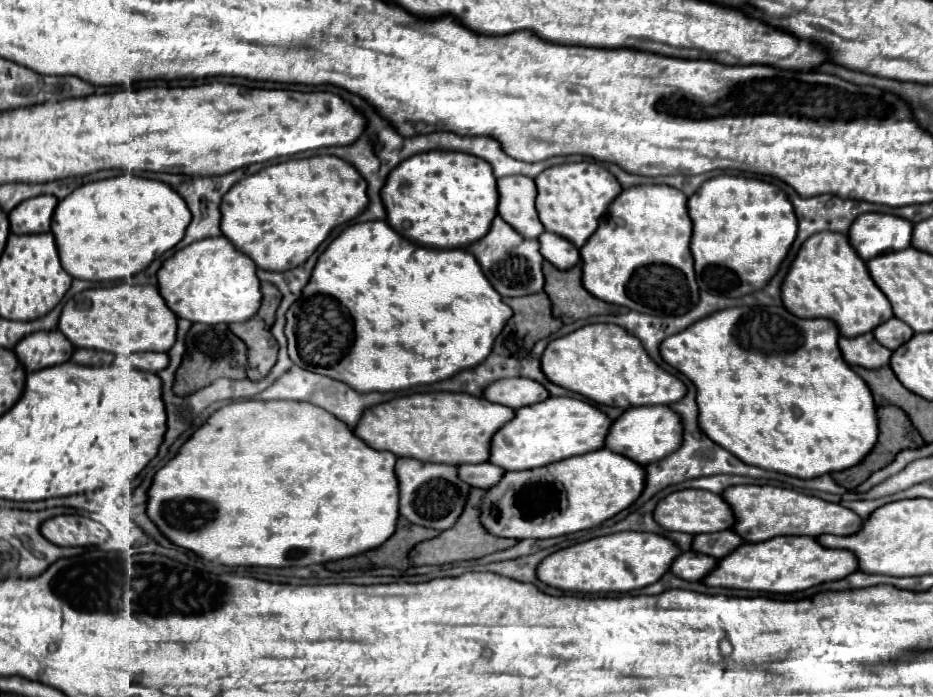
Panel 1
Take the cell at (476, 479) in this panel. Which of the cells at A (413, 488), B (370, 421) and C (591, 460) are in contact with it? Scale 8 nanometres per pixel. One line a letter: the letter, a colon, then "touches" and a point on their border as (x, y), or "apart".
A: touches (461, 479)
B: touches (473, 463)
C: touches (496, 482)

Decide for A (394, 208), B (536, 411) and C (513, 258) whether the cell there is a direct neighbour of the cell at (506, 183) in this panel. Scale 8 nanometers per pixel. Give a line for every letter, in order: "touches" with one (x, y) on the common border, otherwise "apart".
A: touches (497, 196)
B: apart
C: touches (515, 229)

